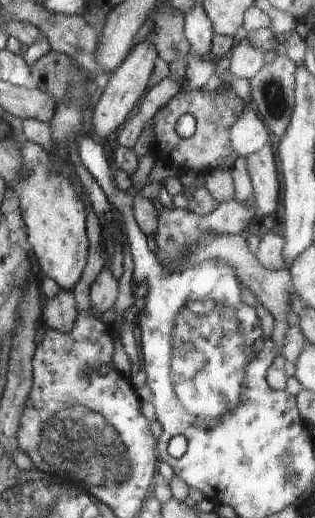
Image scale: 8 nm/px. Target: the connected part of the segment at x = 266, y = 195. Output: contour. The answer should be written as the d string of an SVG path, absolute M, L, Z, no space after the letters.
M268 143L260 152L246 157L247 174L253 184L255 206L262 221L275 214L279 204L279 176L274 148Z

